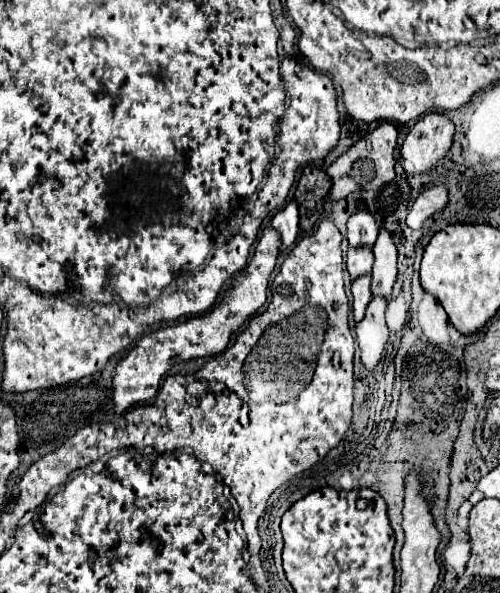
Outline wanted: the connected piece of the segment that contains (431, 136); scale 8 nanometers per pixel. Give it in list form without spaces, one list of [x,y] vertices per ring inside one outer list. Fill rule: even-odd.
[[[430,112],[422,116],[408,132],[402,148],[400,162],[406,172],[420,174],[430,170],[444,158],[454,140],[454,124],[444,112]]]

